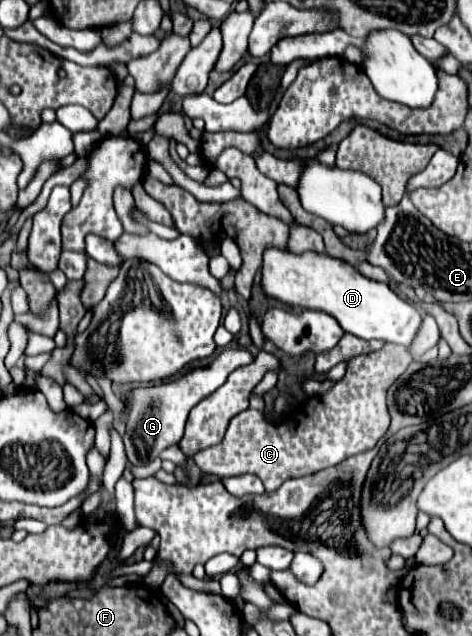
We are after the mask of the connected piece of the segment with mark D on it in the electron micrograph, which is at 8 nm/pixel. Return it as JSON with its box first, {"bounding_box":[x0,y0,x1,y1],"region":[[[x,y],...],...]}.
{"bounding_box":[262,250,422,346],"region":[[[266,250],[262,264],[262,288],[268,296],[290,306],[322,310],[362,340],[382,340],[410,346],[422,326],[422,310],[400,298],[388,284],[362,276],[354,266],[328,254],[290,254],[288,250]]]}

